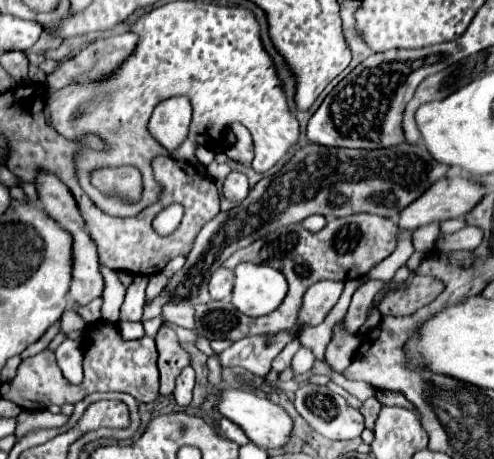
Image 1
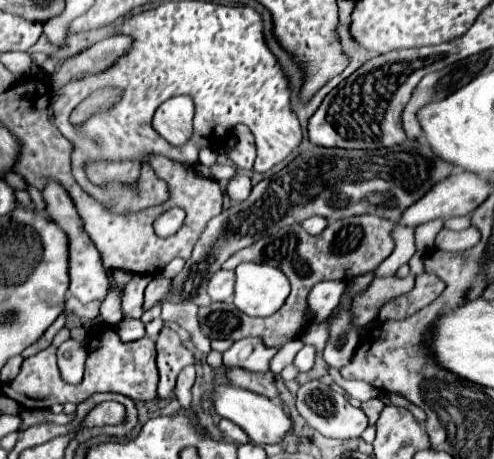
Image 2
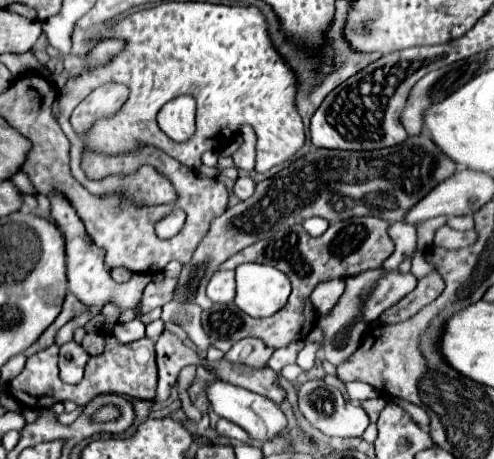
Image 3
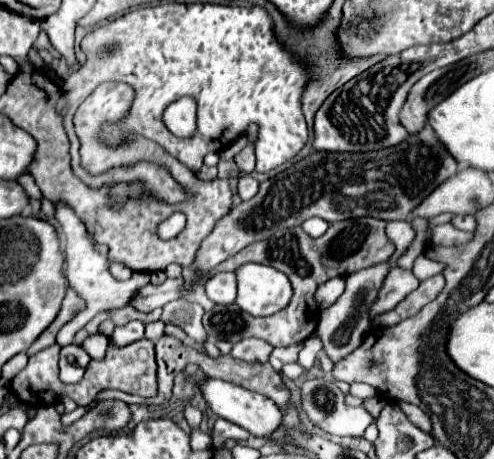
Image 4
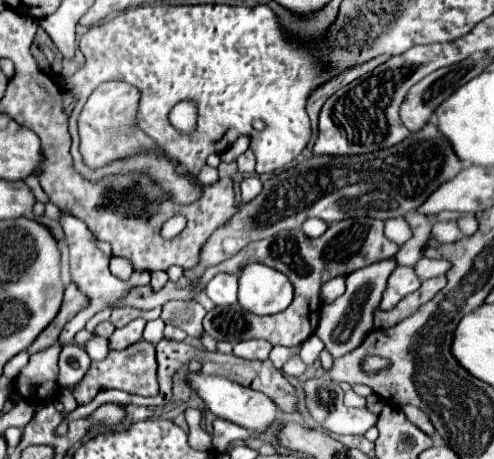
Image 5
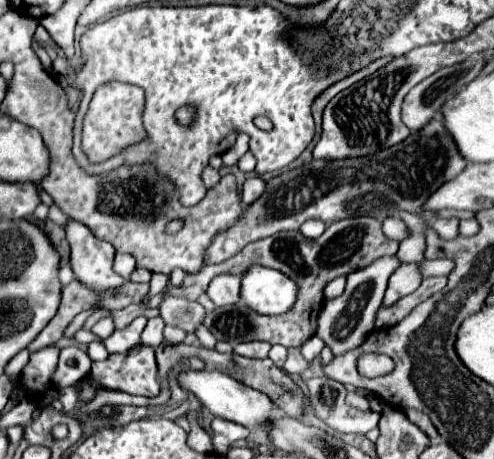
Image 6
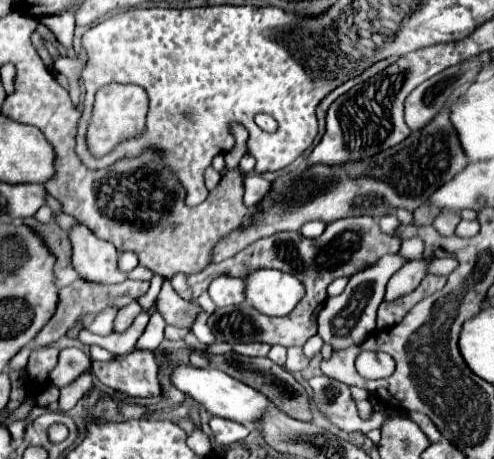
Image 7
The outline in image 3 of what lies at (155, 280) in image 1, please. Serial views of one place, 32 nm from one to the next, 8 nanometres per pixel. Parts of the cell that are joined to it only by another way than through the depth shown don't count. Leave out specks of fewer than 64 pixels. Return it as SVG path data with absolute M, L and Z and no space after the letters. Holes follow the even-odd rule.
M164 278L160 282L150 282L144 292L142 292L142 300L138 304L140 312L150 312L154 308L162 307L170 302L174 297L177 286L177 279Z

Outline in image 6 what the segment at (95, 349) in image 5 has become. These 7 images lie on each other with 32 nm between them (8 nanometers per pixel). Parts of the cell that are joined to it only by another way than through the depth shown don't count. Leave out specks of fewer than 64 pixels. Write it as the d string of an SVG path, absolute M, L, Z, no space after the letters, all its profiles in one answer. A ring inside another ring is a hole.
M92 342L92 344L88 344L88 356L92 360L106 360L110 356L110 352L100 342Z

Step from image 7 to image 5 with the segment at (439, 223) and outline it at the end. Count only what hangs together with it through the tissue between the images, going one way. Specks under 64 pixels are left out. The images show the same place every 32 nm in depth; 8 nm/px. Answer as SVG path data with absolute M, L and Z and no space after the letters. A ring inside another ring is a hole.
M450 220L450 222L434 222L432 224L432 232L434 232L436 240L440 240L440 242L454 242L454 240L464 238L464 234L460 232L456 220Z

